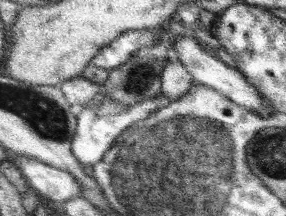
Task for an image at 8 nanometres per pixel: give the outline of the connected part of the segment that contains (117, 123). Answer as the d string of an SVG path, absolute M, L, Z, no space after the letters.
M163 93L154 100L145 100L132 106L112 102L102 95L97 96L91 103L86 104L82 112L76 116L75 134L71 143L72 155L74 155L76 161L79 161L81 164L84 163L84 165L93 166L104 157L108 148L112 147L116 138L118 138L124 130L127 130L132 124L142 119L147 119L148 115L157 111L166 103L168 103L168 101L163 97Z

